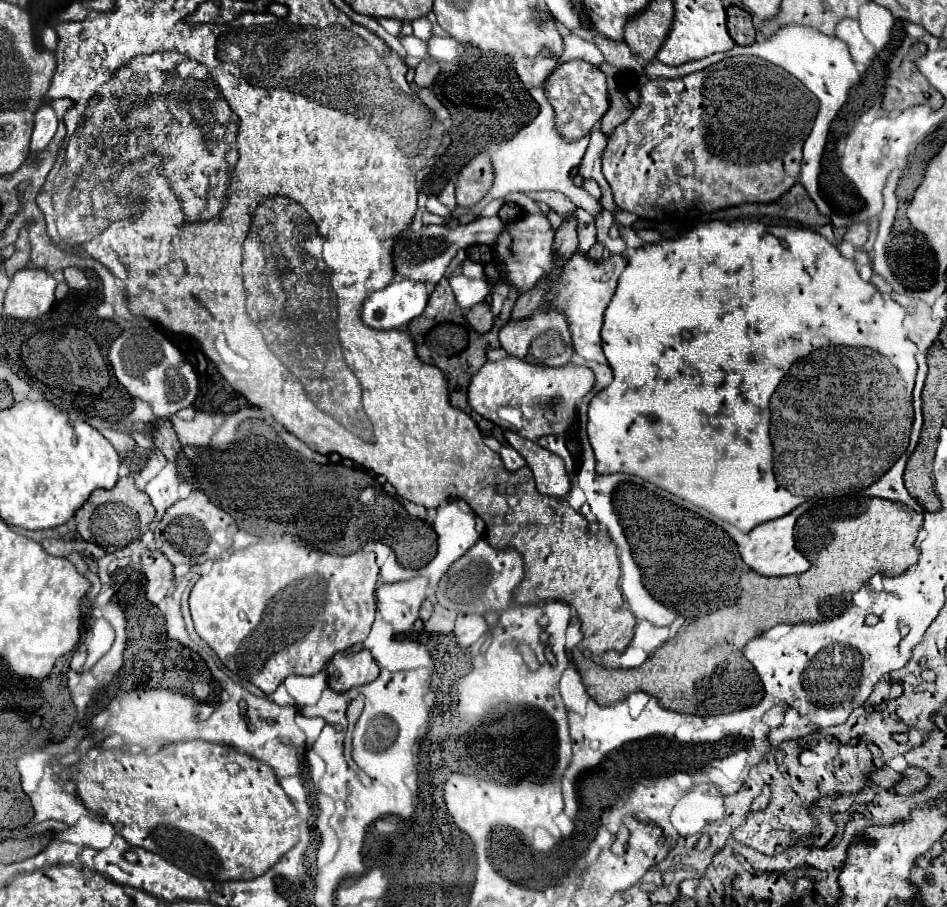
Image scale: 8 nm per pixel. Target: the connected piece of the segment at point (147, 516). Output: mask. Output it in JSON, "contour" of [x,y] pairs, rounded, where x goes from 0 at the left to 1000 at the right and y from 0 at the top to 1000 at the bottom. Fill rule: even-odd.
{"contour":[[[127,527],[122,536],[116,540],[106,538],[97,542],[93,553],[84,558],[84,564],[78,569],[78,573],[87,595],[108,602],[112,606],[127,606],[135,602],[139,595],[146,595],[154,587],[156,578],[163,573],[163,567],[165,564],[163,564],[163,558],[158,556],[158,549],[144,538],[141,529]]]}

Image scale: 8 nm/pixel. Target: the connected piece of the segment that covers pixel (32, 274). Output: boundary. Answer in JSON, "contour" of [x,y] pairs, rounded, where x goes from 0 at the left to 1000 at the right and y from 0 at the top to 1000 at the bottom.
{"contour":[[[46,295],[19,298],[6,320],[6,346],[19,353],[46,348],[58,335],[59,313],[61,311]]]}

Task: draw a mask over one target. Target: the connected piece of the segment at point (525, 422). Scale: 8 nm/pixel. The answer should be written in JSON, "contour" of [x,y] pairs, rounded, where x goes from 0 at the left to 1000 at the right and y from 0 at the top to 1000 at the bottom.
{"contour":[[[536,393],[509,404],[509,408],[496,419],[494,443],[507,459],[520,463],[528,472],[549,479],[551,474],[558,474],[558,485],[568,485],[579,479],[598,476],[598,472],[606,465],[608,443],[615,441],[627,423],[627,410],[621,404],[610,404],[604,399],[596,404],[572,404]]]}

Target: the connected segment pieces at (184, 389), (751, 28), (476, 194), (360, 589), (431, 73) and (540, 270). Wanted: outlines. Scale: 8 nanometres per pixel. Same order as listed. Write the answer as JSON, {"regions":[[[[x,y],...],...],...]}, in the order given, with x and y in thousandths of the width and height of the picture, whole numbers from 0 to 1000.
{"regions":[[[[139,362],[129,366],[114,390],[125,421],[139,434],[156,443],[165,461],[180,461],[188,452],[201,448],[209,434],[209,417],[190,386],[167,364]]],[[[771,7],[767,13],[769,13],[769,35],[771,35],[773,44],[781,51],[796,49],[800,31],[796,26],[794,15],[779,7]]],[[[505,170],[496,176],[484,192],[482,203],[482,221],[484,227],[501,227],[505,225],[520,207],[520,179],[517,172]]],[[[304,591],[247,606],[241,615],[228,617],[224,628],[215,633],[201,653],[201,675],[207,697],[243,741],[266,752],[279,765],[287,765],[302,745],[329,745],[338,741],[355,719],[386,706],[397,679],[395,653],[399,624],[393,613],[395,611],[386,606],[370,613],[325,606]]],[[[446,66],[439,73],[439,86],[437,88],[439,88],[439,93],[444,97],[452,97],[452,95],[456,95],[458,86],[463,84],[463,79],[465,79],[463,68],[458,68],[458,66]]],[[[553,236],[549,243],[536,247],[536,251],[528,258],[524,267],[524,282],[528,287],[530,311],[545,315],[551,322],[558,322],[583,293],[587,282],[583,280],[585,256],[577,238],[570,236]]]]}

